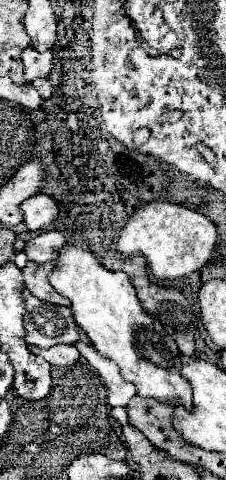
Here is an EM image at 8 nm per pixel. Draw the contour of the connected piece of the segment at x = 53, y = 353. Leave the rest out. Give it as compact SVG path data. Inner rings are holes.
M54 345L50 349L38 349L38 347L30 347L32 353L44 357L50 365L56 367L66 367L66 365L74 365L80 359L80 353L76 353L74 345Z

